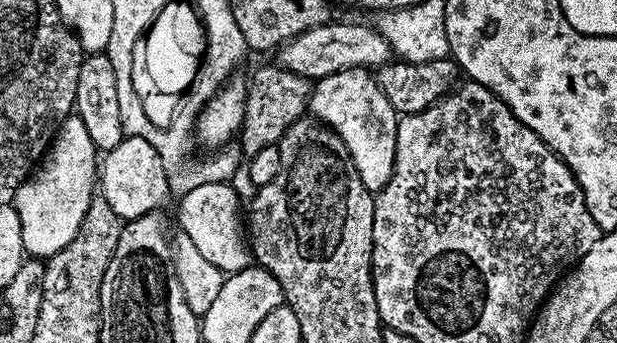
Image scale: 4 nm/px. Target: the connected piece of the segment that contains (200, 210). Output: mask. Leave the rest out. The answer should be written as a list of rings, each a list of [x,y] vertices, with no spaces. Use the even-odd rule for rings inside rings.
[[[228,181],[195,186],[180,197],[179,204],[180,231],[191,238],[197,250],[225,274],[245,269],[253,260],[244,241],[243,244],[241,242],[241,208],[239,196],[232,186]]]

